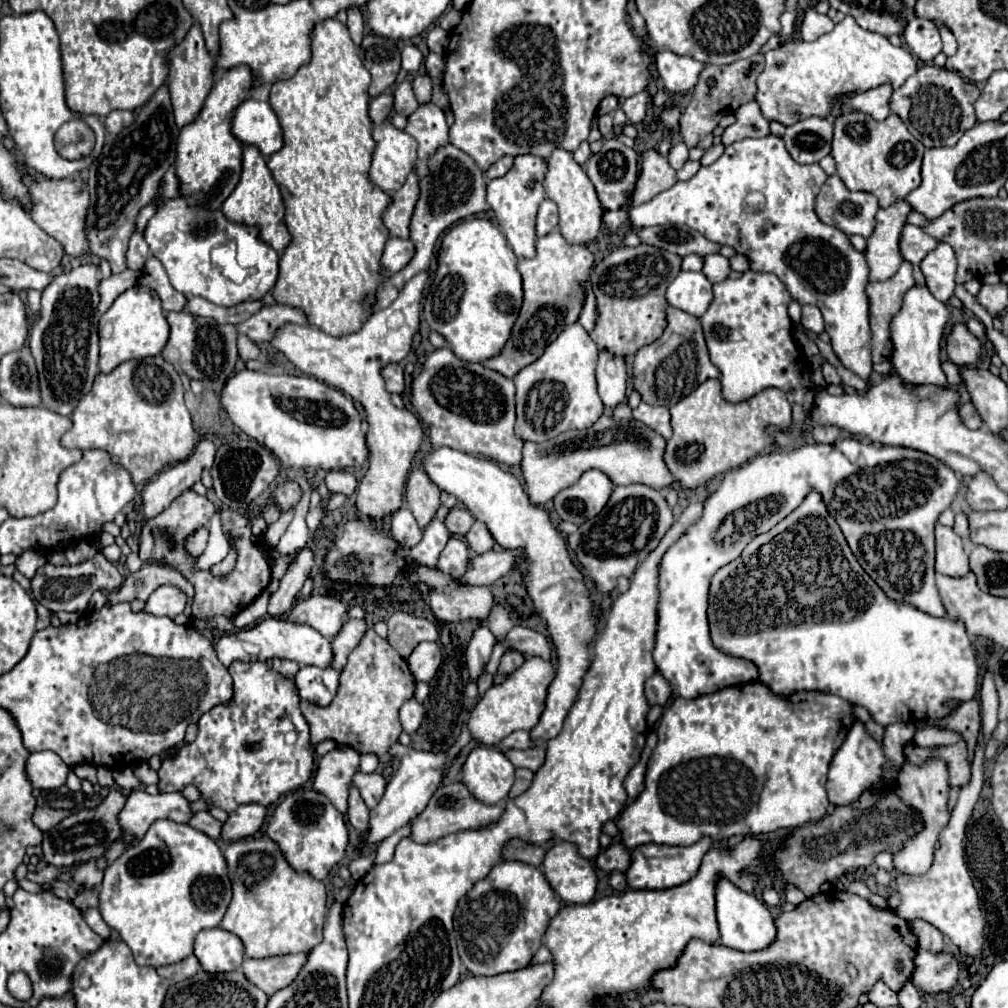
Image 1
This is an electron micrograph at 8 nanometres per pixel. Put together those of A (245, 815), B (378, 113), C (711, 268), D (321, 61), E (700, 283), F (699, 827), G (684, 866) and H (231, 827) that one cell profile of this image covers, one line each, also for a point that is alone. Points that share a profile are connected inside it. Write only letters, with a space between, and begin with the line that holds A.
A H
B
C
D
E
F
G

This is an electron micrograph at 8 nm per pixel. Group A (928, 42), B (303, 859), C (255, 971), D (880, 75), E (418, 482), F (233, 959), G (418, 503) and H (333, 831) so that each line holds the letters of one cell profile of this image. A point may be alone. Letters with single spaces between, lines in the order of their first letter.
A
B H
C
D
E G
F

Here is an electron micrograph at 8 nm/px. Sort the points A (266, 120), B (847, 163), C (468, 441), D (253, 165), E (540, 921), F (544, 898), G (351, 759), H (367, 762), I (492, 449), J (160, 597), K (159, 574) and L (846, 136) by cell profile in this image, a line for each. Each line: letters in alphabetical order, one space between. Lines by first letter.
A
B L
C I
D
E F
G
H
J
K

